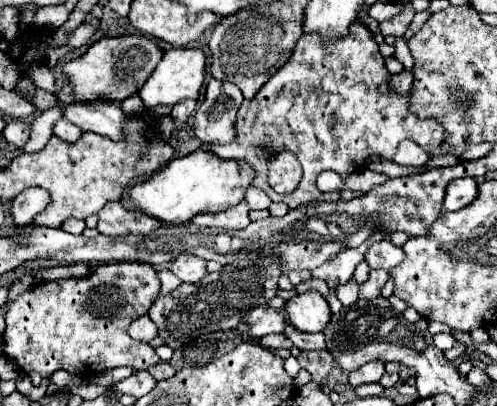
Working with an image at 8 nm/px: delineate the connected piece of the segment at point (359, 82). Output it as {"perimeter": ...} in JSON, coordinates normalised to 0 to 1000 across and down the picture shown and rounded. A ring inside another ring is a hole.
{"perimeter":[[[708,54],[704,84],[688,94],[688,103],[672,103],[672,113],[648,113],[640,94],[604,94],[584,148],[519,222],[507,246],[487,251],[479,271],[475,340],[451,360],[406,355],[402,365],[455,394],[495,399],[515,424],[507,458],[531,468],[551,498],[575,498],[584,512],[632,493],[684,493],[684,483],[656,483],[640,473],[636,433],[644,424],[672,419],[684,433],[700,433],[728,414],[728,399],[736,399],[744,384],[769,384],[777,394],[789,394],[809,345],[829,345],[845,355],[857,374],[877,369],[893,350],[897,320],[877,291],[841,291],[833,276],[825,276],[825,232],[801,232],[789,217],[785,227],[769,232],[769,202],[785,202],[785,177],[773,163],[773,143],[761,123],[761,108],[753,103],[753,89],[732,59]],[[547,369],[584,369],[608,404],[612,433],[588,478],[555,478],[539,453],[539,404],[547,379],[555,379]]]}

